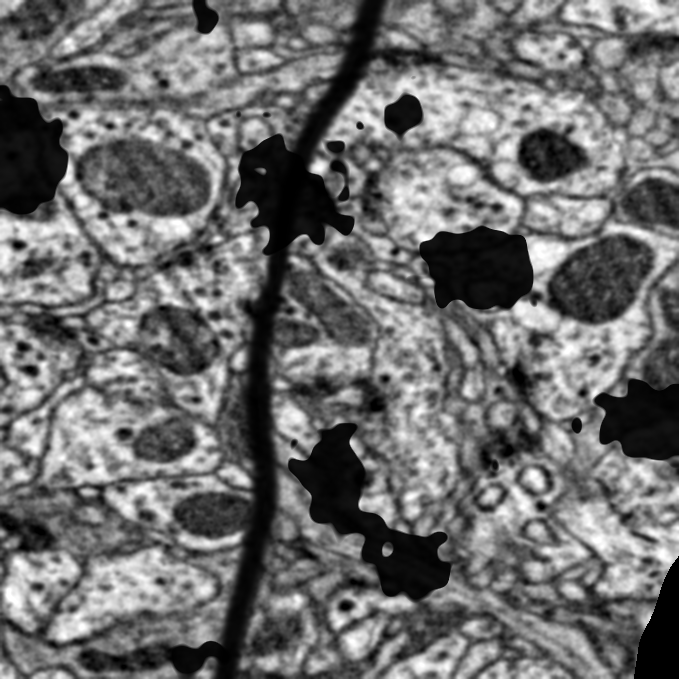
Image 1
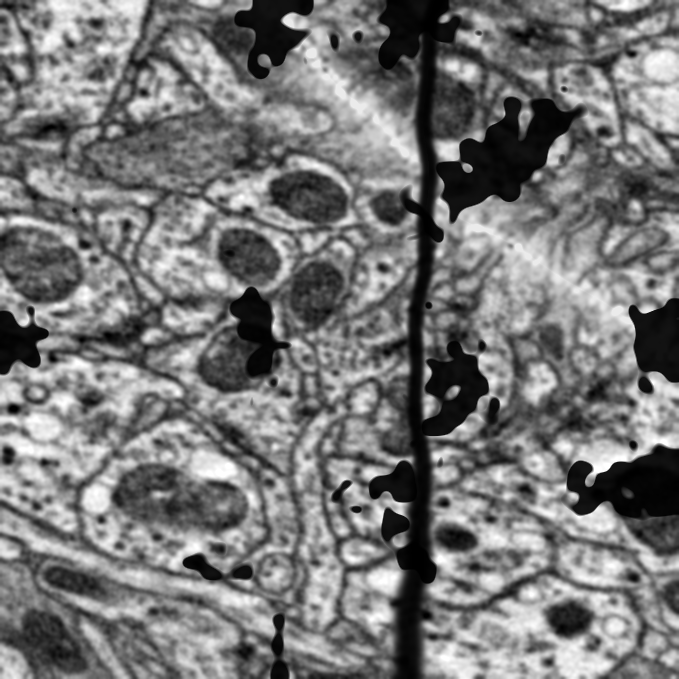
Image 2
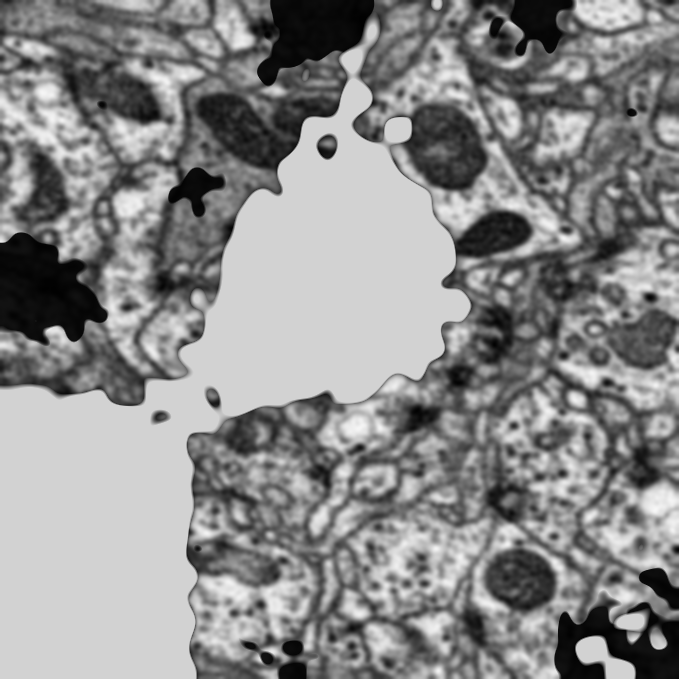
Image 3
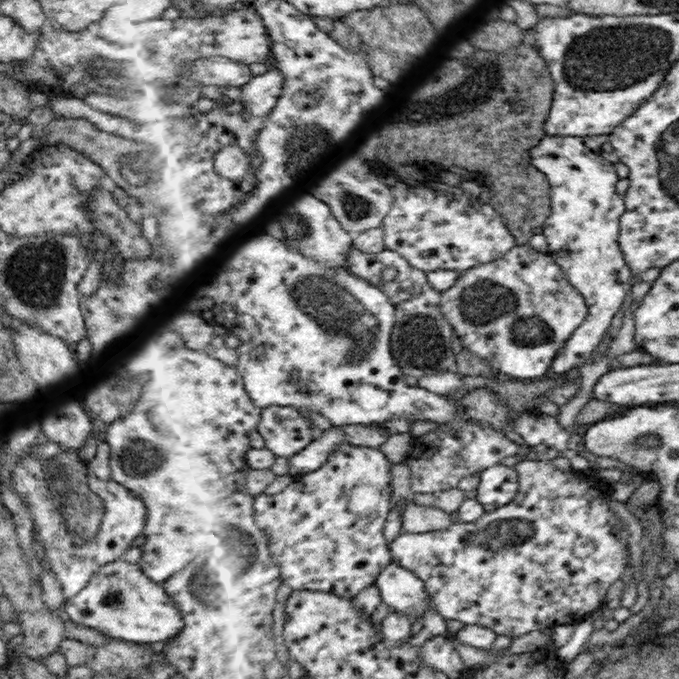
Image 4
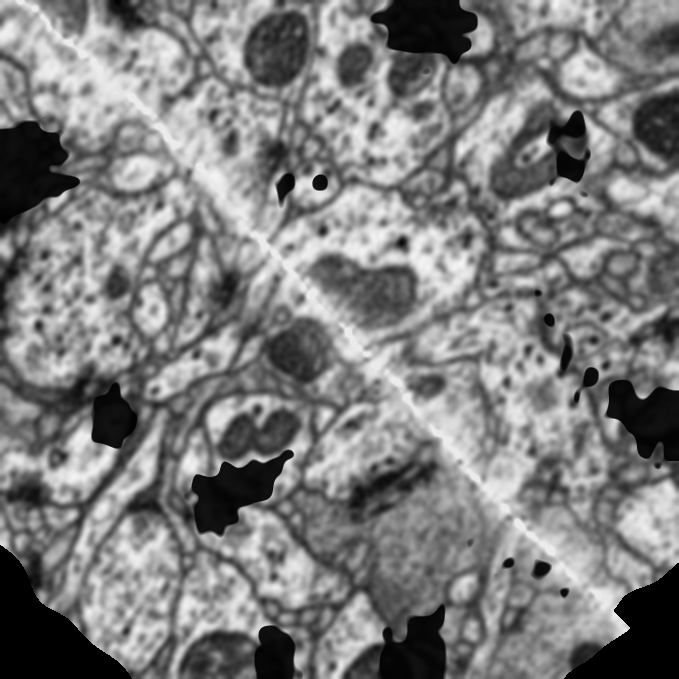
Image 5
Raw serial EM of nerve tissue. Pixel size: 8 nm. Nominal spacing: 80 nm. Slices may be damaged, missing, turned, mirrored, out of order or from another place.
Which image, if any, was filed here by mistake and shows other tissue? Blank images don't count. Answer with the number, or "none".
none

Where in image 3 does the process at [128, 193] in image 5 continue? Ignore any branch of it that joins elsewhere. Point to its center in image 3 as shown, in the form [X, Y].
[348, 604]

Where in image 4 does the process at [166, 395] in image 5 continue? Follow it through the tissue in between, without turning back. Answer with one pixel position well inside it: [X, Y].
[313, 336]

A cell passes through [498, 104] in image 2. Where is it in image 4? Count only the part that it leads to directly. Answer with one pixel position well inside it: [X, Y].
[258, 97]

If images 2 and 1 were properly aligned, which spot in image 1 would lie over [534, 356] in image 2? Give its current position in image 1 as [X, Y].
[454, 402]

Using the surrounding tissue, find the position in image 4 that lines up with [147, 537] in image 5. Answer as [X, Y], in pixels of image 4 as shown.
[664, 329]

